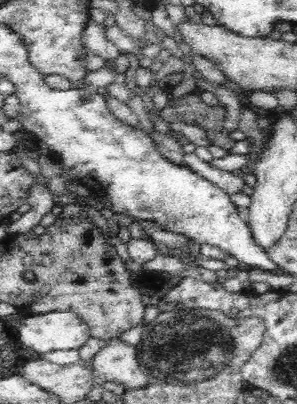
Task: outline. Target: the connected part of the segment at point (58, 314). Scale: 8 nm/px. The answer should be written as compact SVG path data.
M71 310L31 314L21 321L18 334L24 348L34 349L41 355L57 350L78 350L81 346L85 346L91 337L90 327L80 316L71 313Z

